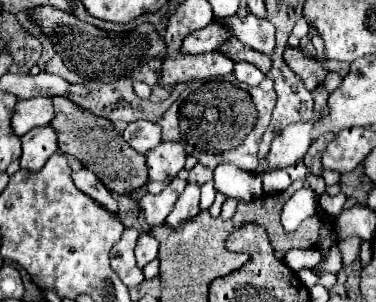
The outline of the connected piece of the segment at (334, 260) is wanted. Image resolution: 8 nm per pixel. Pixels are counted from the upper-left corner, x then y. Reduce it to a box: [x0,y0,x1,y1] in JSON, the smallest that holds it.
[316,242,342,275]

